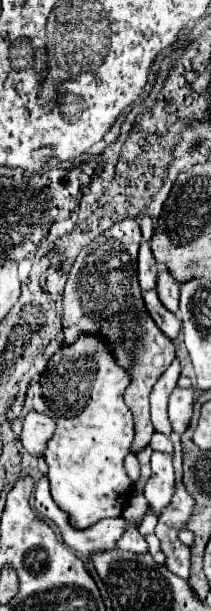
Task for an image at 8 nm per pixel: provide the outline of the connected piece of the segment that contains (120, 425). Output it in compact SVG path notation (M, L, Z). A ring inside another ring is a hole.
M79 337L75 345L63 345L51 355L45 371L41 373L41 393L45 399L45 413L55 421L55 433L47 441L45 463L49 467L47 477L51 483L53 501L59 509L71 515L71 525L77 529L87 529L101 519L119 517L127 495L133 491L133 481L125 473L123 461L131 453L133 441L133 417L123 401L123 393L131 383L129 373L123 371L119 363L111 357L111 349L103 337Z

